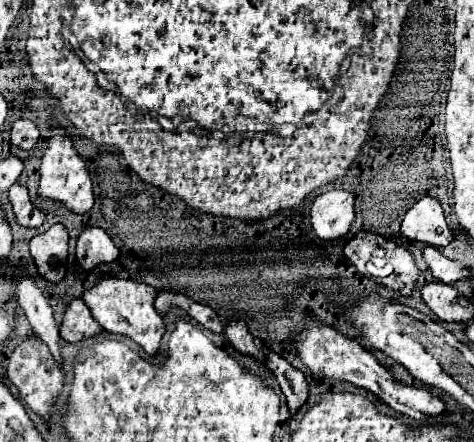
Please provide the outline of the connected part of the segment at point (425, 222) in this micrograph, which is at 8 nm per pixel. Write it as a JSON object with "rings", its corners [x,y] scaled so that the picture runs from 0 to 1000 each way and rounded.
{"rings":[[[905,443],[888,448],[859,475],[846,507],[846,529],[863,543],[901,548],[909,557],[943,557],[956,543],[926,452]]]}

